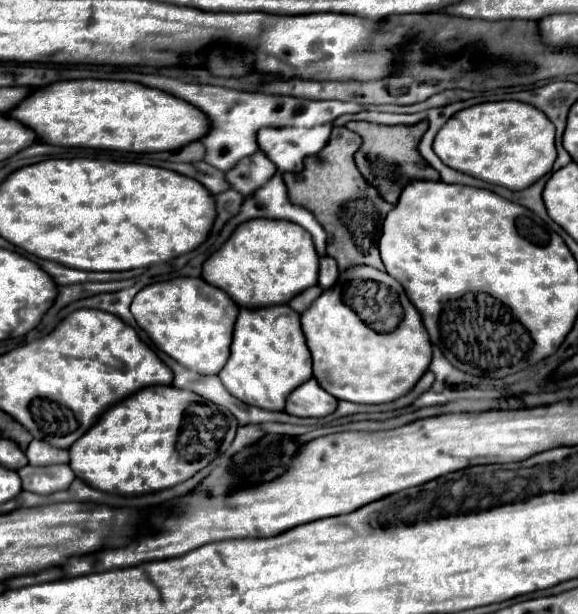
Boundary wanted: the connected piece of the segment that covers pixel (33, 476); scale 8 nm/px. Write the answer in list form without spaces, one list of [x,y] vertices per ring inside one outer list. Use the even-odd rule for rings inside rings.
[[[25,465],[19,471],[25,491],[33,491],[39,495],[49,495],[55,491],[63,491],[75,479],[69,465],[49,465],[49,467],[33,467]]]

